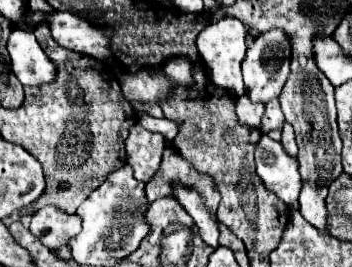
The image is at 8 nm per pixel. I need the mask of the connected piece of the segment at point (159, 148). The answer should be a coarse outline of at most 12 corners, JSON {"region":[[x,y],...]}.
{"region":[[134,125],[125,141],[134,177],[150,181],[166,139]]}

